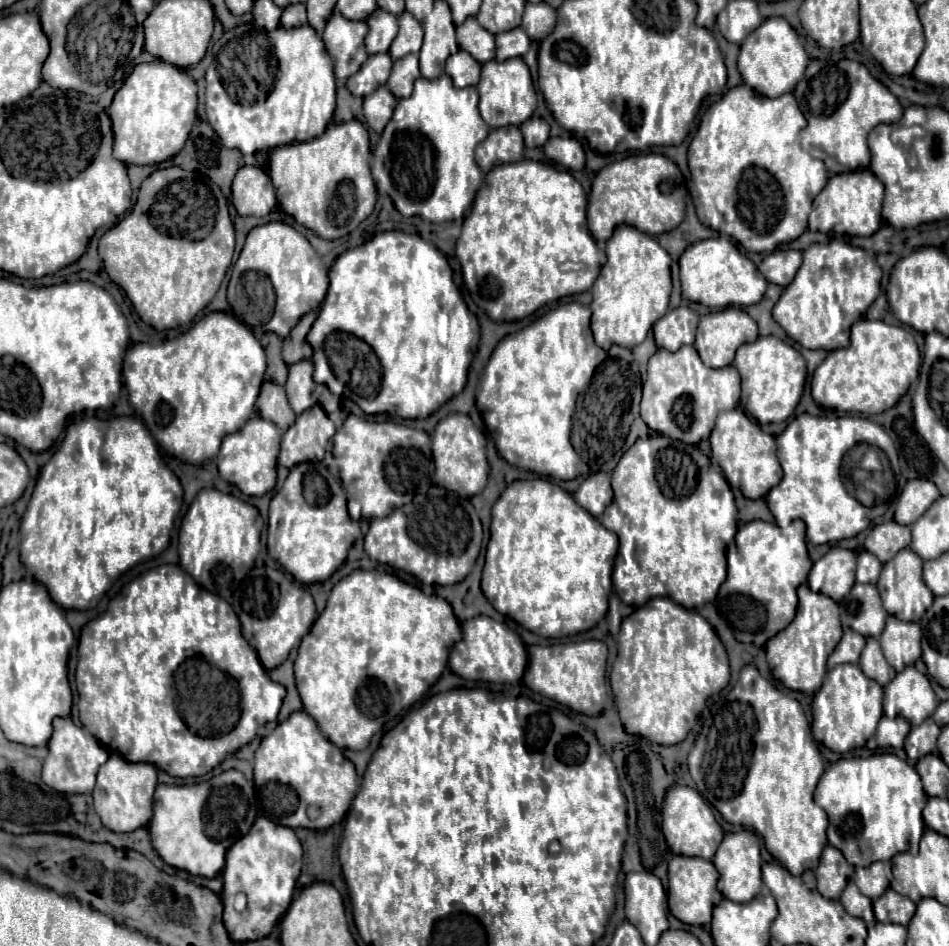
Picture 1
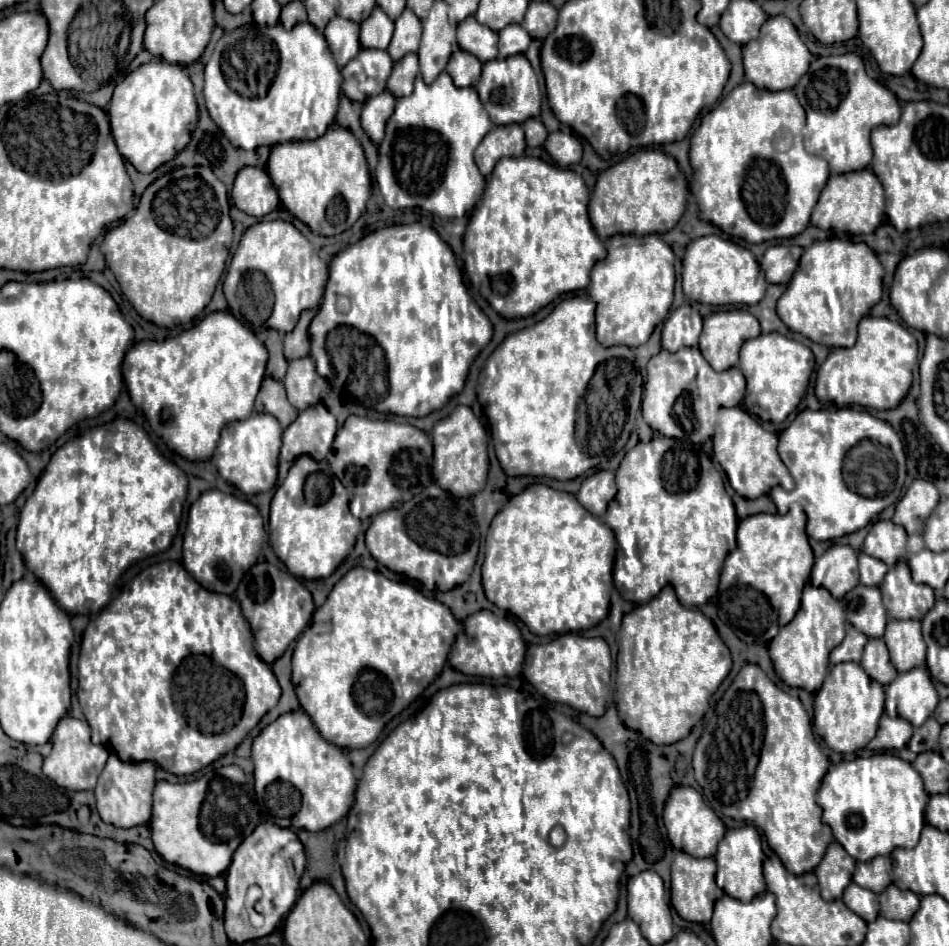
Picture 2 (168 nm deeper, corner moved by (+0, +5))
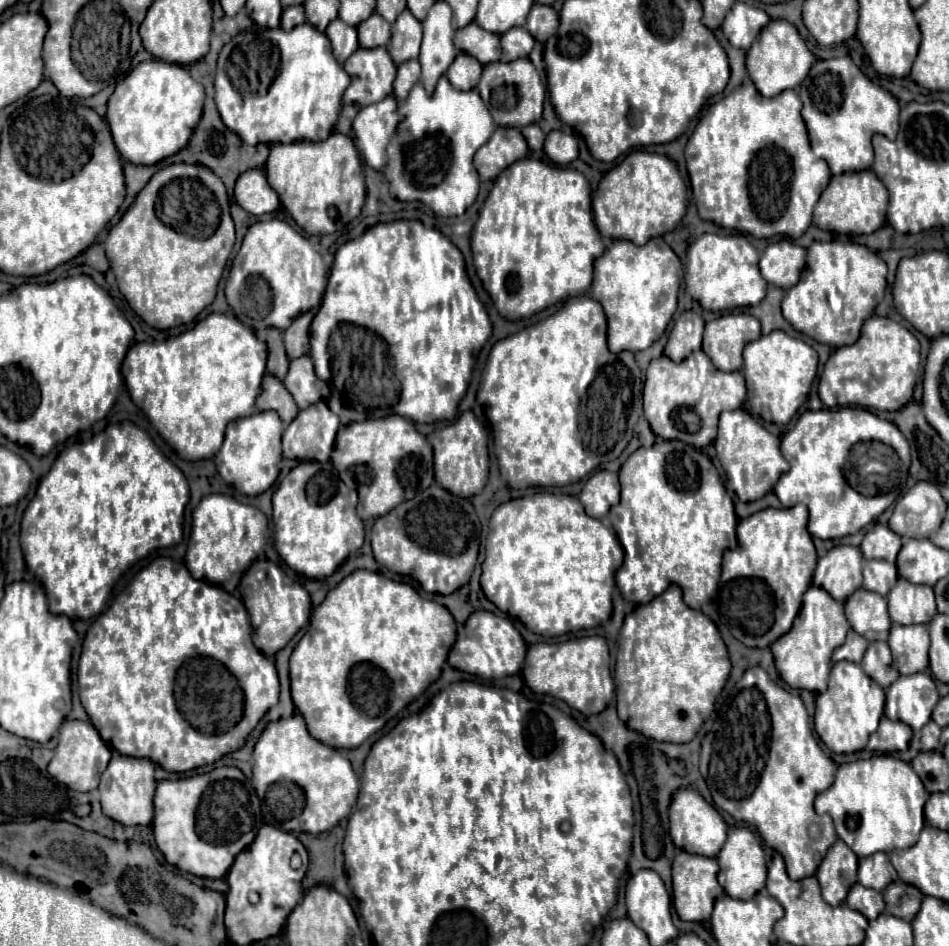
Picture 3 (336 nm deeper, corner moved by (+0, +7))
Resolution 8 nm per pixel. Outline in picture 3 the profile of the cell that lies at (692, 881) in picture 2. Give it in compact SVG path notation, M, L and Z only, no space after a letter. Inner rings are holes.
M679 851L673 861L673 905L677 915L683 921L709 921L713 903L719 895L723 895L723 887L717 881L719 865L717 859L689 855L687 851Z

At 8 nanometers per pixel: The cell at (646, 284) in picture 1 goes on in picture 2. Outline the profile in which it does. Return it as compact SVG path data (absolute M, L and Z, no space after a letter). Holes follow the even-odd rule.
M613 235L607 241L607 257L591 269L589 285L589 297L597 303L597 339L603 347L647 343L673 303L673 263L675 255L659 235Z

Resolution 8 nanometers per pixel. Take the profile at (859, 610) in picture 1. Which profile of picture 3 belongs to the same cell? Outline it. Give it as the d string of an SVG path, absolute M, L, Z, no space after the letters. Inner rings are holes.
M859 587L849 595L845 601L845 617L859 635L865 635L867 641L885 641L889 635L891 619L887 603L885 597L875 591Z

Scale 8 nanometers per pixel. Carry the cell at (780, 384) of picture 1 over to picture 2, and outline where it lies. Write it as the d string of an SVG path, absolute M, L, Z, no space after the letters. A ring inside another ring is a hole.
M767 333L745 341L739 361L739 369L747 379L747 393L743 401L745 409L761 421L783 423L805 395L813 367L815 357L811 349L781 333Z

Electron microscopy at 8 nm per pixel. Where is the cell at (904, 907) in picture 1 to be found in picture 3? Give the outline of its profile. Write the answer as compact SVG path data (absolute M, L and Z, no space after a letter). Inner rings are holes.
M893 881L885 891L883 891L883 899L885 899L885 913L895 915L899 919L905 921L913 921L913 917L917 915L921 901L923 901L923 893L913 887L907 885L903 881Z

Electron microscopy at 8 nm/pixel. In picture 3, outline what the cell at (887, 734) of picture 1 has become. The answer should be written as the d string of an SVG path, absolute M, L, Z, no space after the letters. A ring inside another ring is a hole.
M883 717L879 721L879 729L871 735L866 749L869 751L907 751L911 739L911 727L901 721L891 721Z

